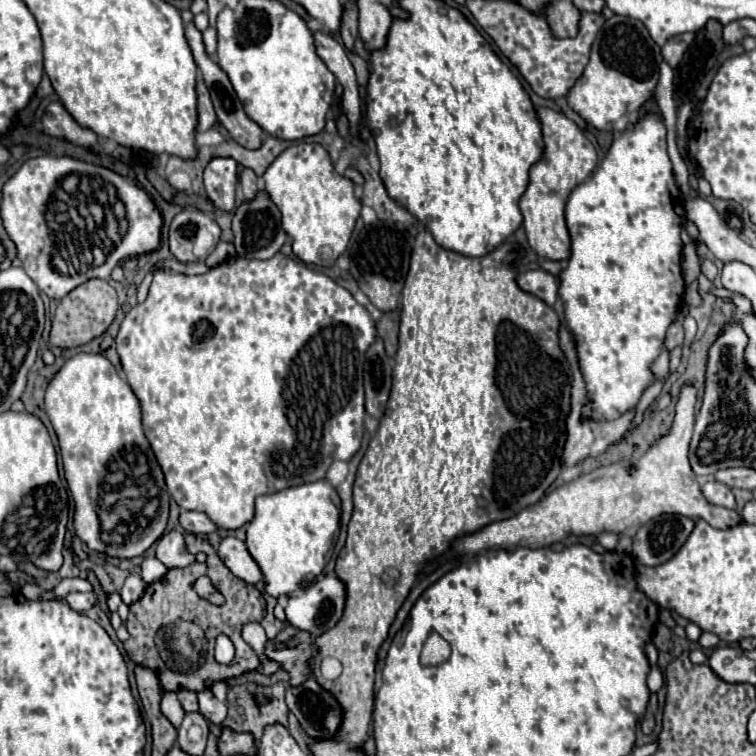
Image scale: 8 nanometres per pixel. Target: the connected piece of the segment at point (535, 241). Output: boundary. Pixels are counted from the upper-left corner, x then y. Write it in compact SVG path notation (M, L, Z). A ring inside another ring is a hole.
M547 107L537 111L543 125L545 153L543 159L529 171L529 187L519 201L523 215L523 227L531 249L549 261L565 261L571 255L571 239L565 227L565 203L575 185L583 183L597 165L597 153L585 133L563 113Z

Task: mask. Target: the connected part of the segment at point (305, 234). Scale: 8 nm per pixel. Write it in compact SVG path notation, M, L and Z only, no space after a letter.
M297 143L285 149L263 175L269 199L281 211L281 225L293 241L293 253L309 265L333 267L345 253L361 203L353 197L353 183L341 177L319 143Z

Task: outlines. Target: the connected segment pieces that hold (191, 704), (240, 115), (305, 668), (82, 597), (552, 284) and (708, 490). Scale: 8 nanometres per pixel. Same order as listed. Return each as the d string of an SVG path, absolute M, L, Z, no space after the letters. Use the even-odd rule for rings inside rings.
M181 689L177 693L177 697L179 697L179 703L183 705L185 711L197 711L197 707L195 707L195 693L191 693L187 689Z
M193 23L187 25L185 37L187 37L189 47L191 47L191 51L193 51L193 57L195 57L195 61L197 61L197 67L201 69L203 79L205 79L209 91L211 91L211 99L213 99L213 105L215 105L215 113L217 113L217 117L219 117L219 123L227 129L227 133L231 135L231 139L237 141L239 145L243 145L245 149L259 149L261 143L263 143L263 129L261 129L257 123L253 123L253 121L247 117L247 113L243 111L243 105L241 105L241 101L237 99L237 95L235 95L235 91L233 91L233 87L231 87L231 83L229 83L229 77L227 77L227 75L223 73L223 69L219 69L219 65L205 53L205 47L203 47L203 41L201 41L201 33L195 29Z
M287 625L277 639L267 641L265 653L269 659L275 659L281 663L285 671L289 671L291 685L301 685L309 675L309 659L315 655L315 647L311 645L313 637L309 633L303 633L291 625Z
M93 591L91 593L69 593L67 603L75 611L89 611L97 603L97 597Z
M541 269L519 273L517 275L517 285L519 285L521 291L539 297L547 305L555 303L555 297L557 297L557 279L553 275L549 275L549 273L545 273L545 271L541 271Z
M707 481L703 487L701 487L701 493L705 495L705 499L713 505L719 505L719 507L727 507L727 509L737 509L735 505L735 495L731 491L731 487L727 487L725 483L719 483L719 481Z

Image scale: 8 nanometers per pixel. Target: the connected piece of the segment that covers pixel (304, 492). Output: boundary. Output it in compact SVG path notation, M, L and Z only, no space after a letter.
M327 479L287 487L255 499L255 517L247 527L247 549L263 571L267 593L289 595L311 583L327 565L331 539L339 537L341 499Z

